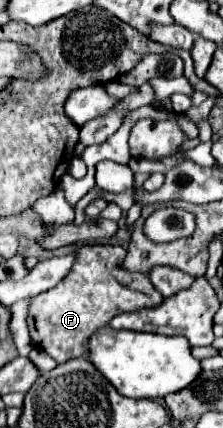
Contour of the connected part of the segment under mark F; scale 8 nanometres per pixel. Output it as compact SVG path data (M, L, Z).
M116 243L84 245L78 251L76 263L68 277L60 281L54 289L48 289L46 293L34 297L28 311L30 339L48 355L52 355L58 363L86 357L90 337L98 329L108 325L110 319L118 313L138 311L146 307L150 309L162 303L164 297L154 289L146 275L122 269L124 257L124 247Z

